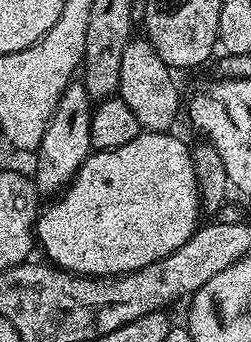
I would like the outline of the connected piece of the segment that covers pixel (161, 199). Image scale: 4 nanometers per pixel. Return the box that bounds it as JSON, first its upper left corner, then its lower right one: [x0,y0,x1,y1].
[34,131,200,275]

